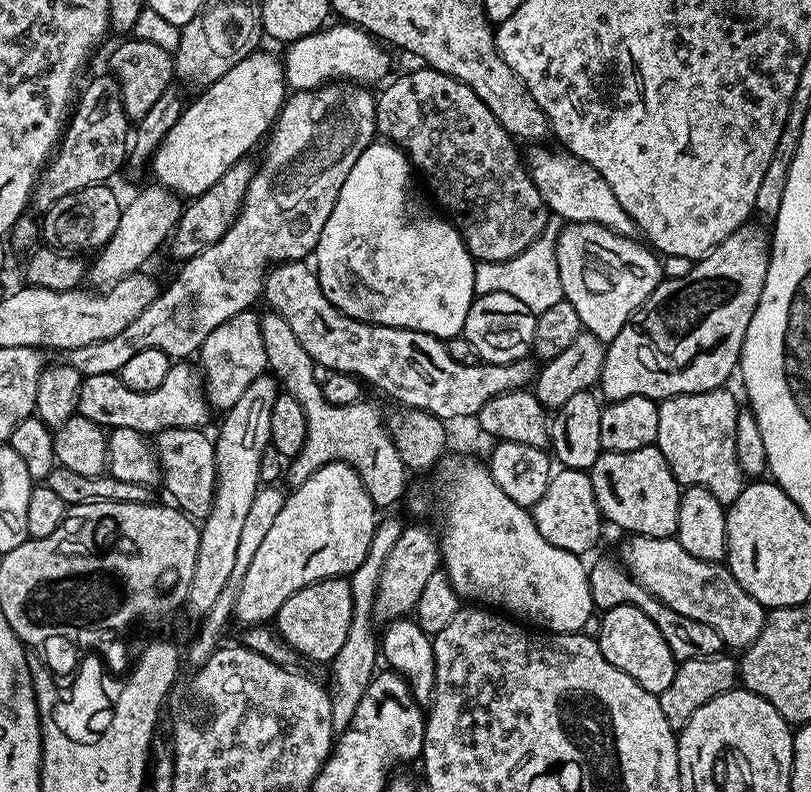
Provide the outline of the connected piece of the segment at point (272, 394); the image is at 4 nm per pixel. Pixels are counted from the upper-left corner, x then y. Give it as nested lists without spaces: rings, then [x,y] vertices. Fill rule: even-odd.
[[[265,374],[254,378],[254,382],[246,386],[246,394],[242,394],[242,398],[238,398],[238,402],[234,402],[234,406],[223,413],[220,433],[215,433],[214,502],[210,506],[210,514],[199,525],[198,562],[194,562],[194,582],[186,601],[187,607],[192,607],[198,614],[210,610],[232,572],[246,514],[249,513],[256,492],[262,487],[259,467],[263,452],[270,445],[270,410],[274,410],[277,395],[277,377]]]

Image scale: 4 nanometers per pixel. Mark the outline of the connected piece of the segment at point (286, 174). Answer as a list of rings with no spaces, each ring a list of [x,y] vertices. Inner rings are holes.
[[[329,82],[320,85],[319,88],[312,88],[309,92],[293,91],[285,99],[284,104],[280,108],[280,115],[277,116],[276,123],[270,129],[270,135],[263,145],[263,148],[265,147],[264,157],[258,160],[256,173],[250,178],[250,186],[246,190],[246,198],[242,202],[240,213],[237,214],[236,220],[230,226],[230,230],[226,230],[226,234],[218,242],[214,242],[214,246],[202,250],[202,254],[183,261],[179,265],[180,273],[173,278],[172,285],[165,292],[163,289],[157,295],[156,300],[150,302],[150,306],[146,306],[146,310],[142,310],[142,314],[138,314],[138,318],[134,318],[134,322],[130,322],[130,326],[126,326],[126,330],[121,330],[118,334],[114,334],[114,338],[106,338],[102,342],[90,342],[90,346],[73,348],[71,352],[67,353],[67,363],[72,364],[74,370],[80,372],[81,377],[86,377],[93,376],[94,374],[110,374],[111,372],[119,374],[122,366],[126,366],[126,362],[130,362],[130,358],[134,358],[134,354],[139,354],[141,350],[154,350],[157,348],[165,352],[169,358],[195,357],[199,353],[202,342],[206,342],[210,330],[222,326],[222,322],[234,318],[234,314],[249,311],[253,307],[252,303],[255,300],[259,301],[261,299],[264,289],[264,278],[269,269],[277,264],[287,264],[290,260],[304,260],[311,257],[315,253],[316,243],[322,234],[322,226],[326,226],[326,218],[330,218],[330,210],[334,210],[334,202],[342,190],[342,182],[346,182],[350,170],[354,170],[354,162],[358,162],[358,158],[362,158],[362,150],[366,150],[366,146],[373,143],[374,137],[377,135],[376,96],[368,92],[371,91],[367,87],[351,82]]]

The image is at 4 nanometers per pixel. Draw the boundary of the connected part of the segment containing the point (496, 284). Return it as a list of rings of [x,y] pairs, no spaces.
[[[549,226],[544,233],[522,254],[502,262],[480,262],[474,270],[474,290],[476,296],[485,296],[491,292],[510,294],[510,298],[518,298],[522,306],[526,306],[533,314],[550,310],[559,300],[565,299],[562,281],[559,278],[558,258],[556,257],[557,229]]]

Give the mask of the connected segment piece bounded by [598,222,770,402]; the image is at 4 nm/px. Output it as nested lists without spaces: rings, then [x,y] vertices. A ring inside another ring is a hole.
[[[756,222],[743,224],[726,242],[695,261],[693,269],[680,280],[661,279],[660,285],[648,295],[642,311],[633,312],[628,324],[618,330],[613,340],[607,341],[598,385],[599,395],[605,401],[645,396],[659,402],[670,396],[709,392],[729,383],[727,380],[734,376],[740,363],[746,330],[766,282],[770,236],[759,226]]]

